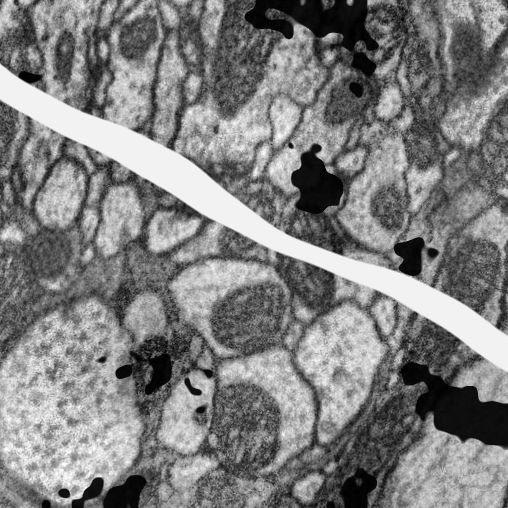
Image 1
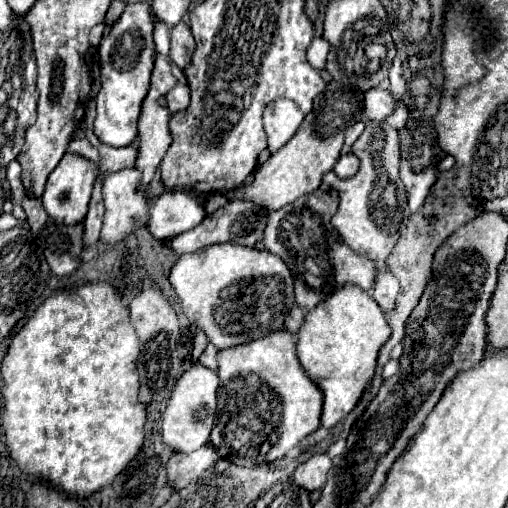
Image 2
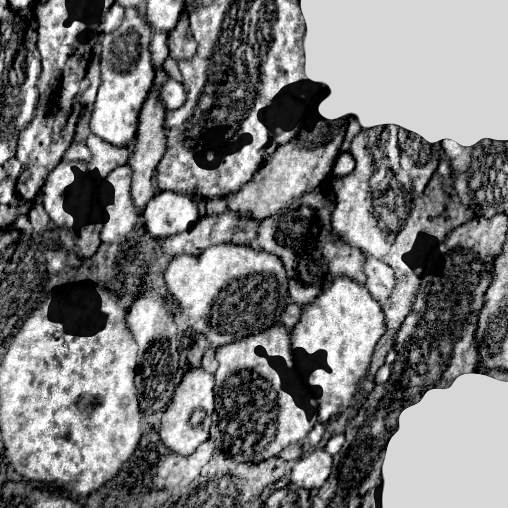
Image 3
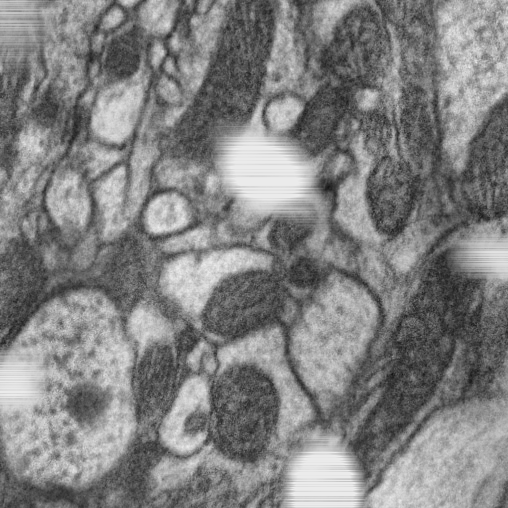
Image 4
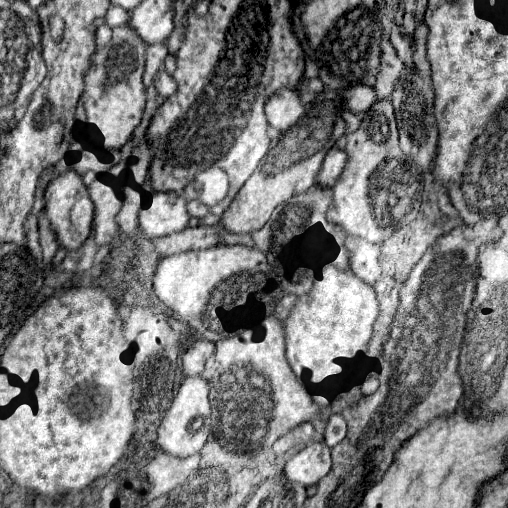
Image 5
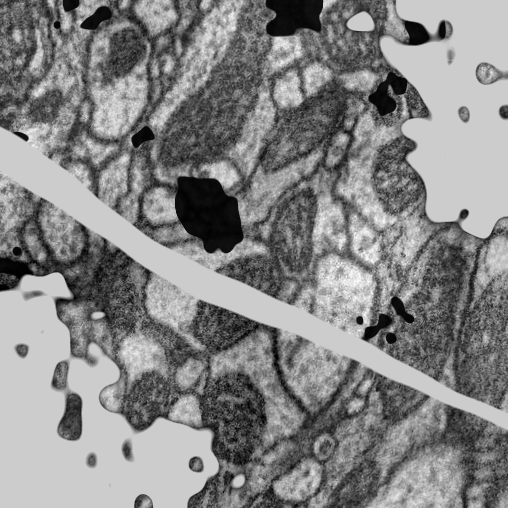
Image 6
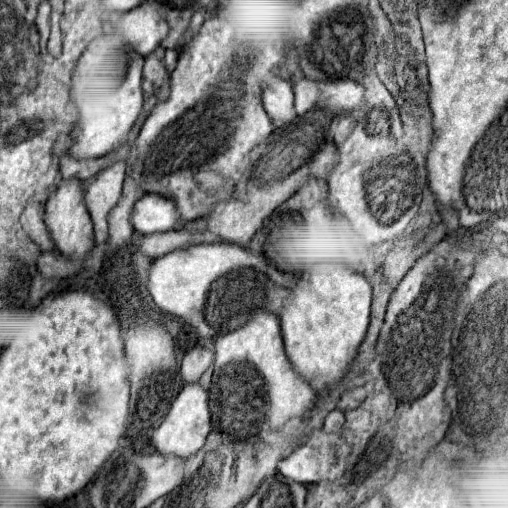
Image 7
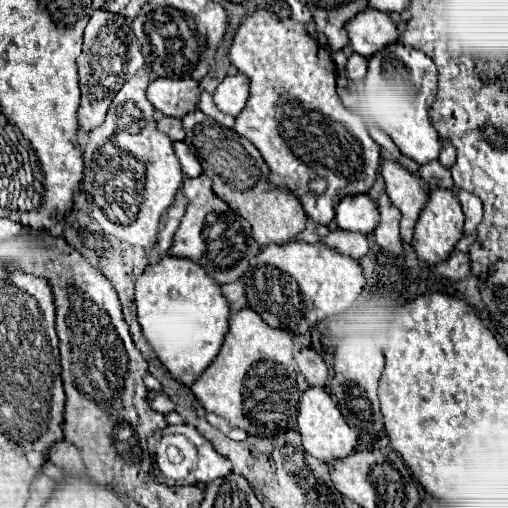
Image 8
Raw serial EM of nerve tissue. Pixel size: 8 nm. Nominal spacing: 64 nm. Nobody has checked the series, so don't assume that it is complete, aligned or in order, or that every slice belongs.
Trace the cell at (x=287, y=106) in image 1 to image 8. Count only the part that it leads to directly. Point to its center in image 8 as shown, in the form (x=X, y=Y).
(x=230, y=96)

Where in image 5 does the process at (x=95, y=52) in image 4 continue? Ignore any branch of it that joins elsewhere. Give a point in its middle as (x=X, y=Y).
(x=104, y=33)

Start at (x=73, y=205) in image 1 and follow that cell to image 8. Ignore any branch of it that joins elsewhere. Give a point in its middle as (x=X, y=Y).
(x=439, y=226)

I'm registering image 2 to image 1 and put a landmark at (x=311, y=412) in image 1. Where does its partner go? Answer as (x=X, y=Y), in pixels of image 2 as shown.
(x=319, y=399)

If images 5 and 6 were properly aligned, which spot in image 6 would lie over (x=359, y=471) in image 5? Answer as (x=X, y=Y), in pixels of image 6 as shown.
(x=348, y=491)

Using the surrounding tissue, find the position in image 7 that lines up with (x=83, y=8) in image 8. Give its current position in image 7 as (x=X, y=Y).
(x=424, y=8)

